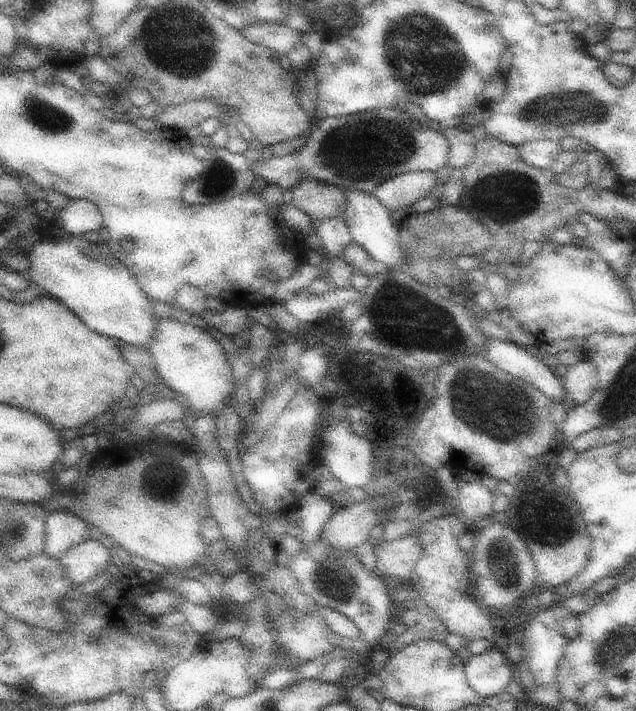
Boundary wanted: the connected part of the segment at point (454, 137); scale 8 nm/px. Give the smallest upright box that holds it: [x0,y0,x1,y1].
[443,128,475,170]

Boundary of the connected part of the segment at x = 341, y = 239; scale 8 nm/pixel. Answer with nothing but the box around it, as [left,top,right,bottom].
[315,216,353,258]

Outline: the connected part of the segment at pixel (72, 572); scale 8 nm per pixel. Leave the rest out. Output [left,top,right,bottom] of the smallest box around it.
[59,536,109,584]

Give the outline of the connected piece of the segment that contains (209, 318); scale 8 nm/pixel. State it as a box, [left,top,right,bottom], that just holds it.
[199,304,249,350]

